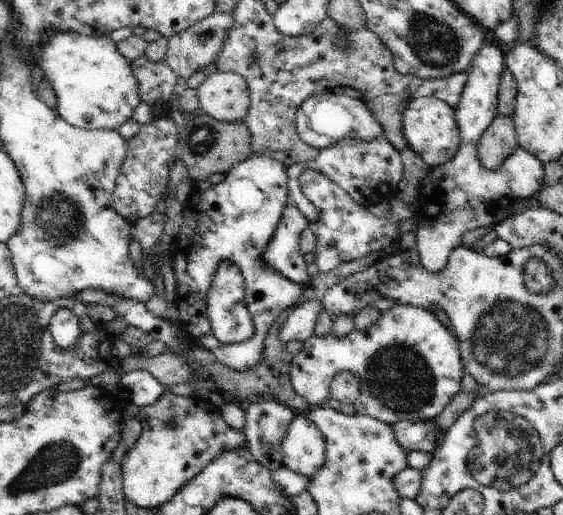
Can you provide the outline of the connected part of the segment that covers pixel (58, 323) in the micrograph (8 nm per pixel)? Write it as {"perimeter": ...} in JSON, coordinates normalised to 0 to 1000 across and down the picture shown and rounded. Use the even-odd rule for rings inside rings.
{"perimeter":[[[105,600],[94,610],[87,645],[92,649],[96,676],[119,682],[123,687],[135,678],[137,664],[146,652],[139,616],[126,600]]]}

